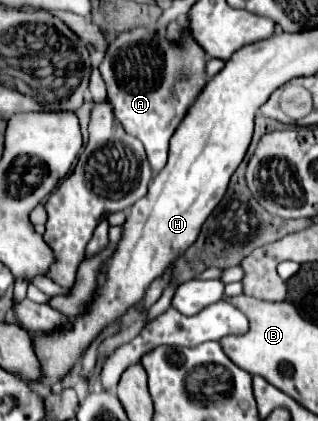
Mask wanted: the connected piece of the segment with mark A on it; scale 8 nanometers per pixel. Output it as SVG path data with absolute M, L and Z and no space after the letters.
M184 18L180 26L180 40L168 40L166 30L154 28L122 32L108 44L110 48L106 48L100 64L112 112L124 130L144 144L152 174L158 174L164 168L168 140L206 86L206 52L192 38L190 20Z

